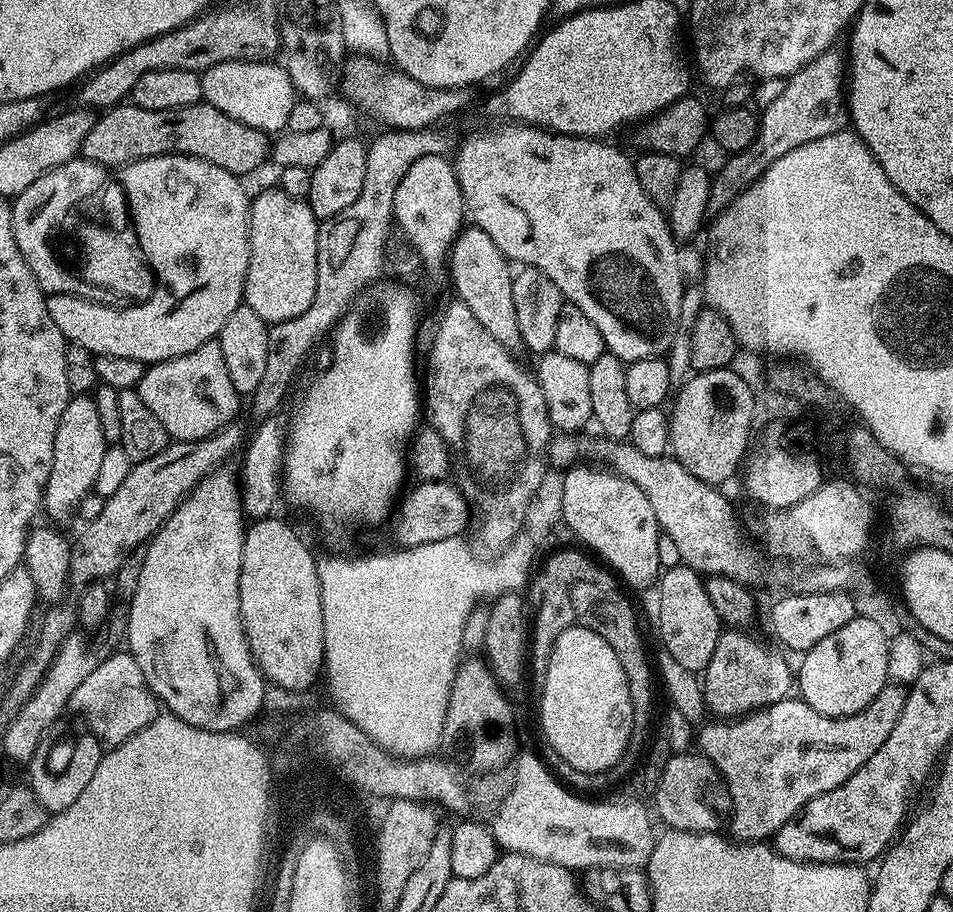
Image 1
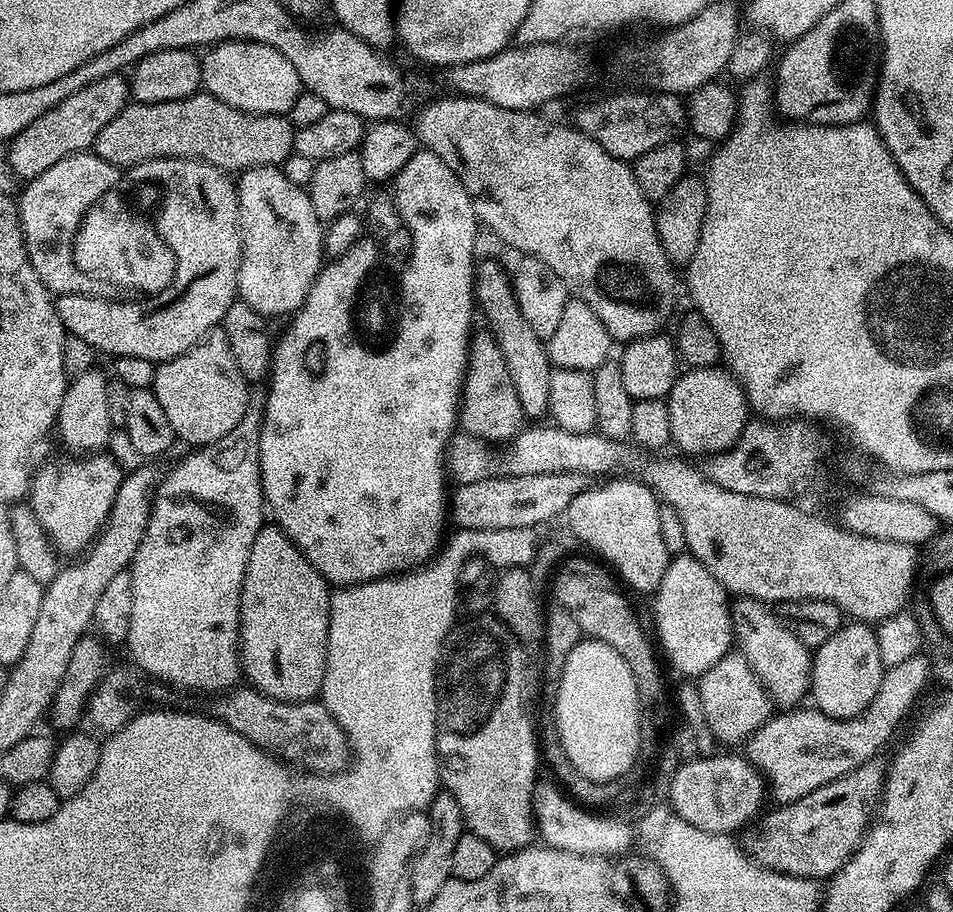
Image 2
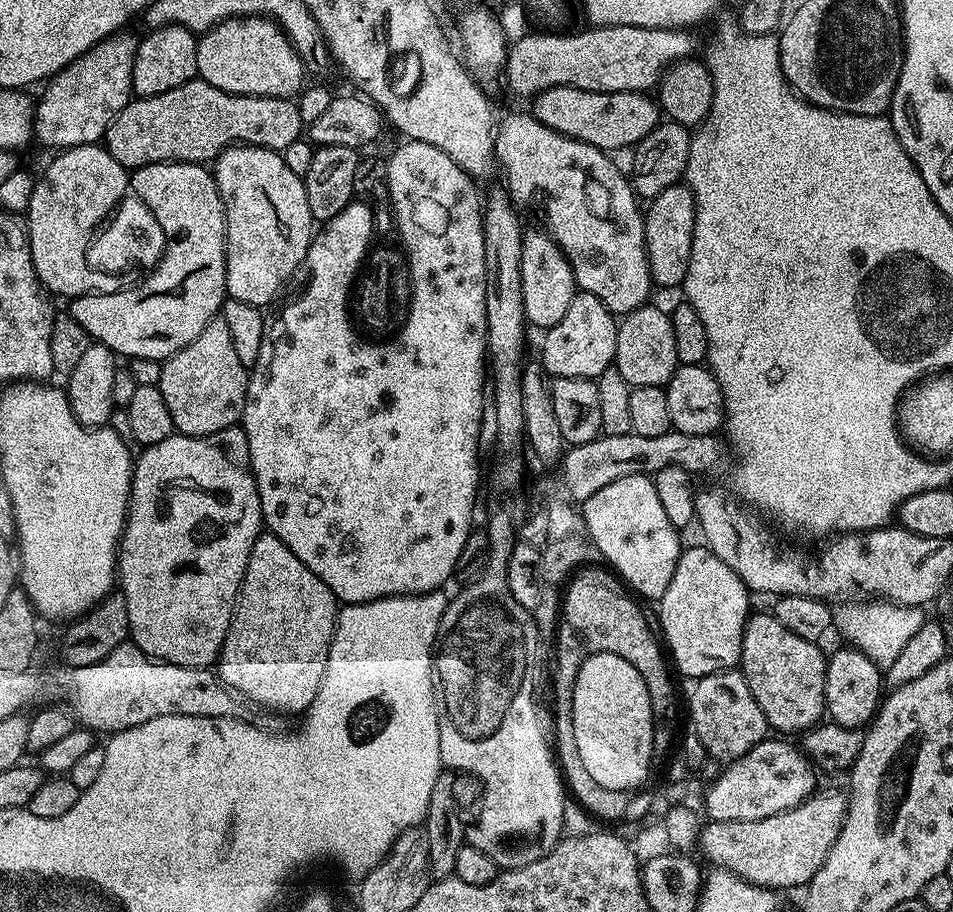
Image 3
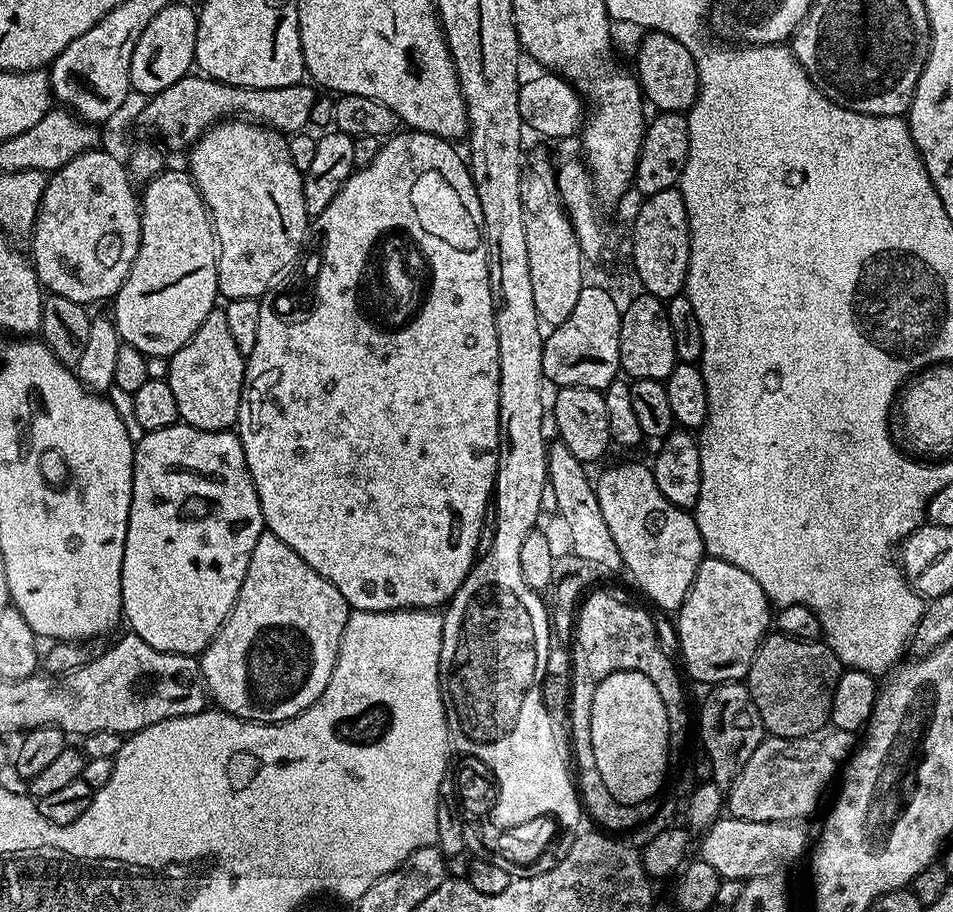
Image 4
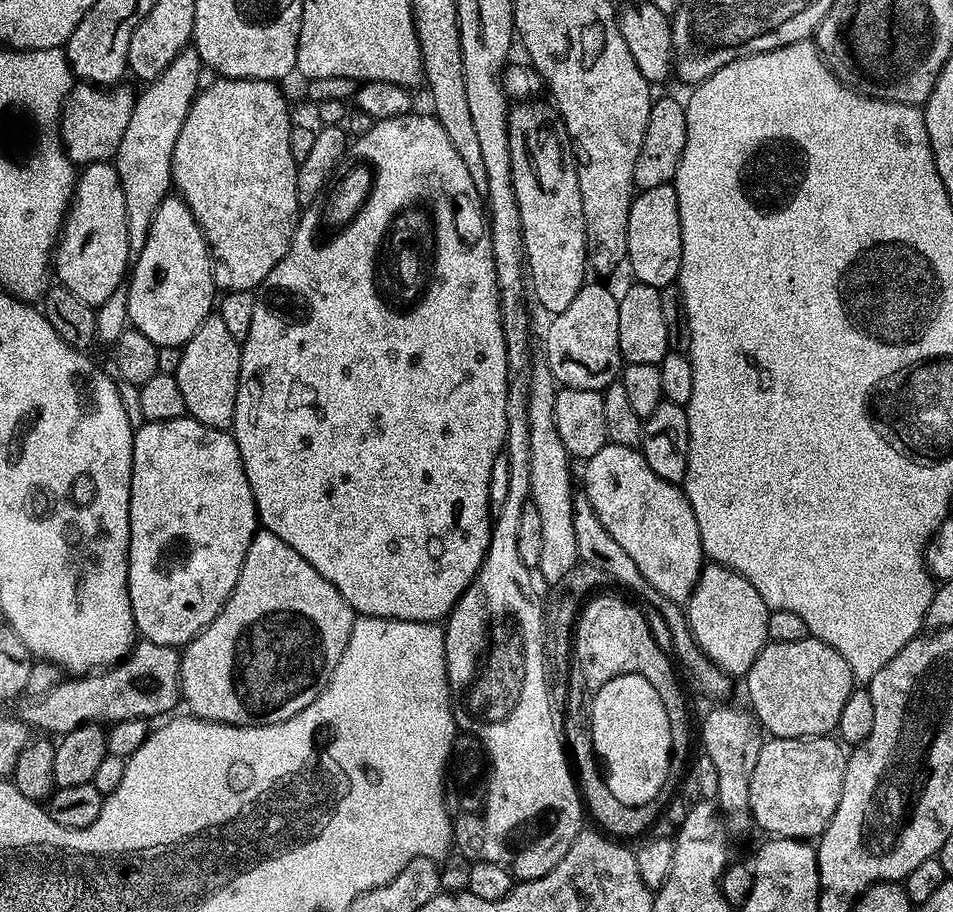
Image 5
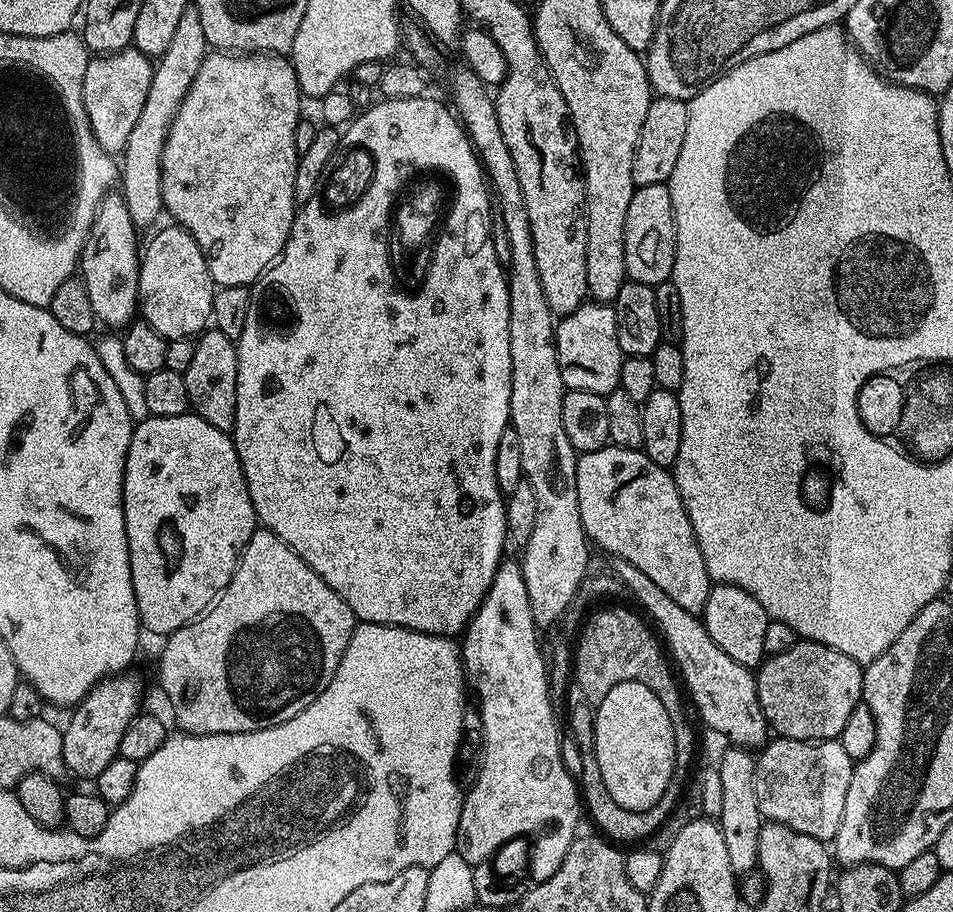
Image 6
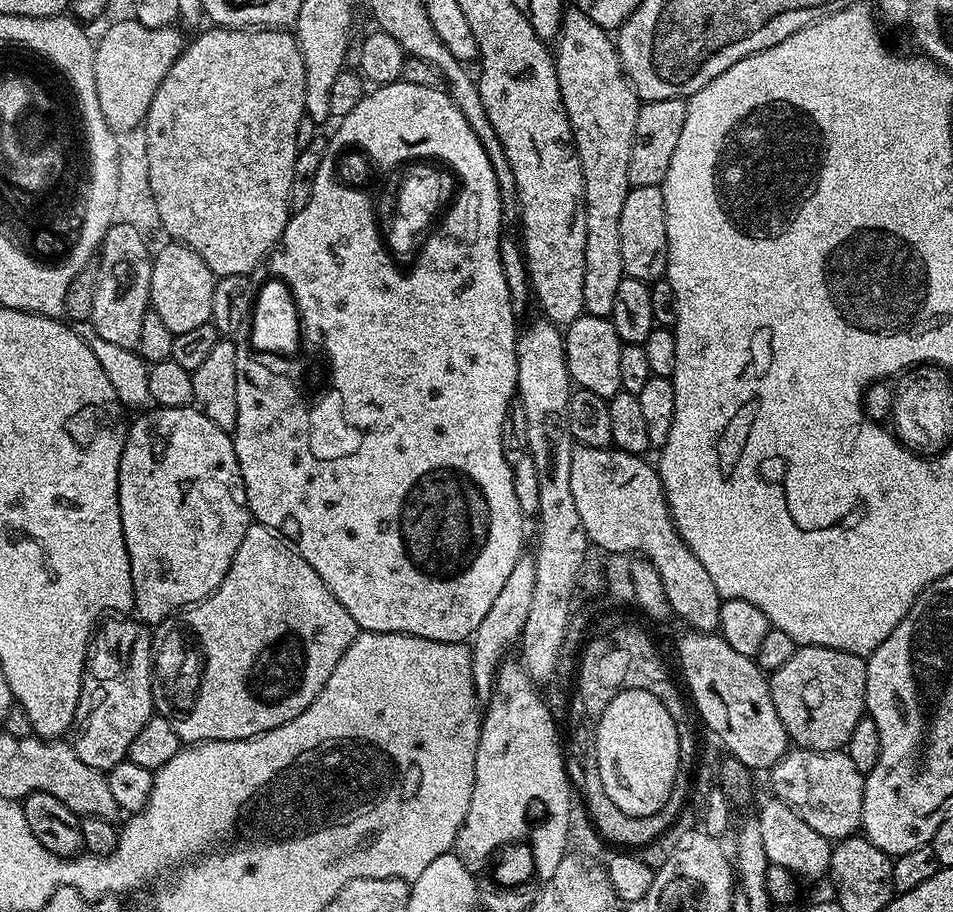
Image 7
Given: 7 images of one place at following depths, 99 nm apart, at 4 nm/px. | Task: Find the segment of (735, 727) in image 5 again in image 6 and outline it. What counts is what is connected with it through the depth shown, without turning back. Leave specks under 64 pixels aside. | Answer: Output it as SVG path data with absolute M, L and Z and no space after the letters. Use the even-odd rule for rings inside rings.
M725 747L720 756L718 771L722 778L722 814L718 823L729 853L730 866L738 876L753 871L758 865L758 843L763 816L758 810L758 794L754 790L756 756L747 748Z

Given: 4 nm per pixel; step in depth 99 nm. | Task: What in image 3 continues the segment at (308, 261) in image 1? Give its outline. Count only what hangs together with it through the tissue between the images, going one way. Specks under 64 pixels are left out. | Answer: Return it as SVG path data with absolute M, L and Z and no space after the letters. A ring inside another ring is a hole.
M238 144L231 148L225 148L222 155L216 157L214 161L214 175L216 185L220 191L220 197L224 203L224 223L226 225L226 239L228 249L226 250L226 286L227 295L238 302L250 302L257 306L265 306L280 292L280 287L291 278L296 272L296 267L303 265L308 258L308 248L312 244L314 235L314 221L310 214L310 202L306 202L306 190L302 177L294 174L289 166L286 166L283 155L269 148L255 148L253 144Z

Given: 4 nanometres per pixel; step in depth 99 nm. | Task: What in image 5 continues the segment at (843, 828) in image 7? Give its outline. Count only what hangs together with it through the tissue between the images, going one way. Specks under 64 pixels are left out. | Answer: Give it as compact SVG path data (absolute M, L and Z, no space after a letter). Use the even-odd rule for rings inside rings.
M831 735L809 736L806 740L798 738L768 738L761 743L758 750L758 763L750 778L749 810L752 812L752 824L773 837L788 836L792 840L815 841L834 818L838 802L842 798L842 782L846 774L846 752Z

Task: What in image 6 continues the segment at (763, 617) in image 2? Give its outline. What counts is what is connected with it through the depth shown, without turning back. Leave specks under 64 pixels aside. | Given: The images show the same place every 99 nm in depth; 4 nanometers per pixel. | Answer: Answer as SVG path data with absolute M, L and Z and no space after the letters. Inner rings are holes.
M801 639L794 646L790 646L790 650L786 650L777 656L768 656L755 673L755 678L758 702L762 706L762 714L768 720L771 731L777 737L785 740L834 740L839 738L842 734L842 726L846 726L846 721L850 718L850 713L854 711L854 706L861 704L864 695L864 668L862 665L854 662L854 658L846 658L844 652L840 652L838 649L831 648L825 644L819 644L813 640Z

